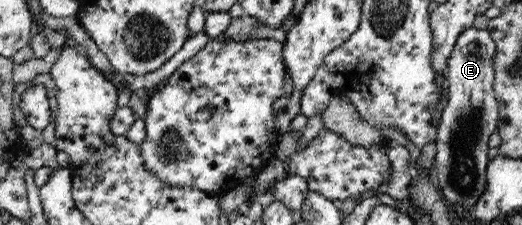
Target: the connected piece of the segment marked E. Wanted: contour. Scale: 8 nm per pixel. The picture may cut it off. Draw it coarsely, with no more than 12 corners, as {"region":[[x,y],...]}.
{"region":[[464,29],[448,57],[436,173],[453,208],[486,189],[500,121],[497,45]]}

